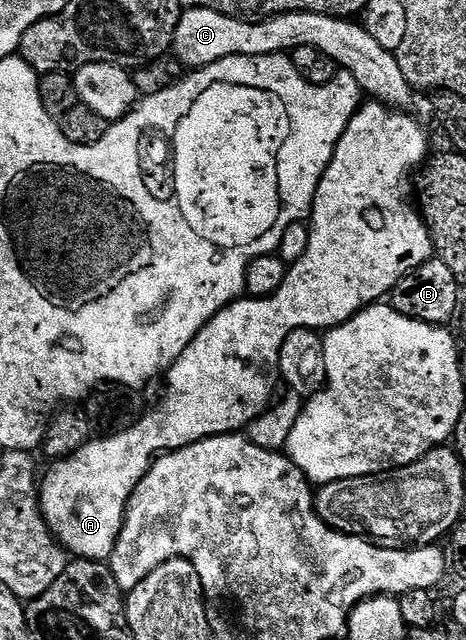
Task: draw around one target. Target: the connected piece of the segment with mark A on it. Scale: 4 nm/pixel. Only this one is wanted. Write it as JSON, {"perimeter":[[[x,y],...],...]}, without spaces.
{"perimeter":[[[376,101],[362,102],[354,115],[350,117],[343,137],[339,137],[339,145],[335,149],[335,153],[331,157],[331,161],[319,181],[319,189],[313,198],[311,222],[308,224],[309,240],[307,241],[307,253],[303,253],[303,257],[299,257],[299,261],[290,267],[276,253],[264,255],[263,257],[255,257],[255,261],[251,261],[251,265],[247,265],[245,295],[248,297],[242,297],[236,303],[229,303],[222,311],[215,313],[215,317],[211,317],[211,321],[207,321],[207,325],[203,325],[201,332],[193,338],[191,345],[187,345],[187,349],[183,349],[183,353],[173,362],[172,367],[169,368],[164,376],[164,379],[166,378],[165,396],[161,399],[161,407],[155,408],[154,411],[153,408],[146,410],[141,420],[138,423],[132,423],[126,431],[114,430],[112,433],[109,433],[113,435],[107,436],[106,439],[100,439],[100,437],[90,439],[89,443],[79,448],[75,454],[68,455],[66,459],[56,460],[50,466],[53,468],[46,475],[44,472],[43,478],[39,483],[41,512],[45,514],[45,520],[47,521],[47,525],[53,530],[53,536],[65,548],[66,552],[83,559],[108,560],[110,553],[115,549],[115,541],[121,532],[121,526],[125,520],[125,507],[129,503],[131,493],[139,485],[141,478],[149,472],[149,468],[153,466],[154,459],[164,452],[178,451],[187,445],[198,443],[204,439],[210,439],[216,435],[232,435],[244,432],[248,428],[249,423],[255,421],[255,417],[262,415],[271,406],[275,399],[273,386],[278,386],[279,383],[279,372],[277,369],[279,365],[279,353],[281,352],[283,341],[292,331],[306,327],[312,331],[320,332],[322,329],[338,327],[339,324],[347,322],[357,312],[364,311],[366,307],[372,307],[374,303],[384,300],[404,275],[408,275],[414,267],[422,267],[425,262],[434,258],[433,242],[429,236],[428,229],[425,227],[425,220],[421,218],[411,202],[411,176],[424,164],[427,156],[430,154],[430,151],[428,151],[429,135],[421,128],[419,120],[412,119],[409,113],[406,113],[404,110],[387,107],[383,103]]]}

